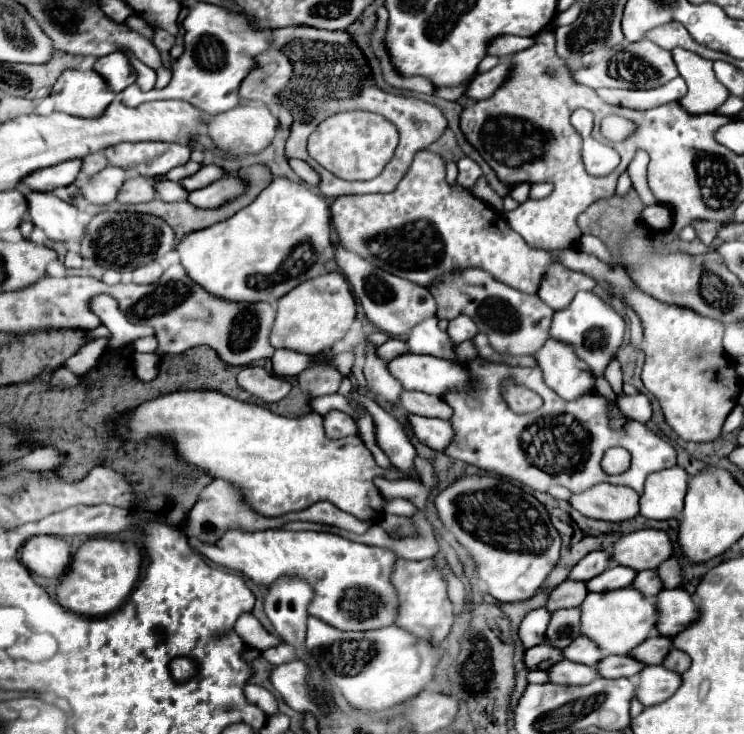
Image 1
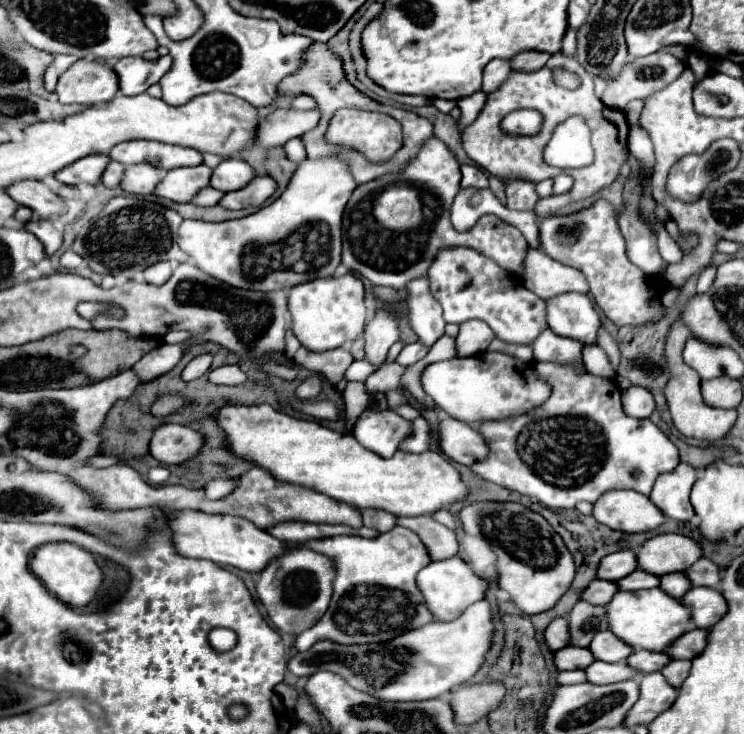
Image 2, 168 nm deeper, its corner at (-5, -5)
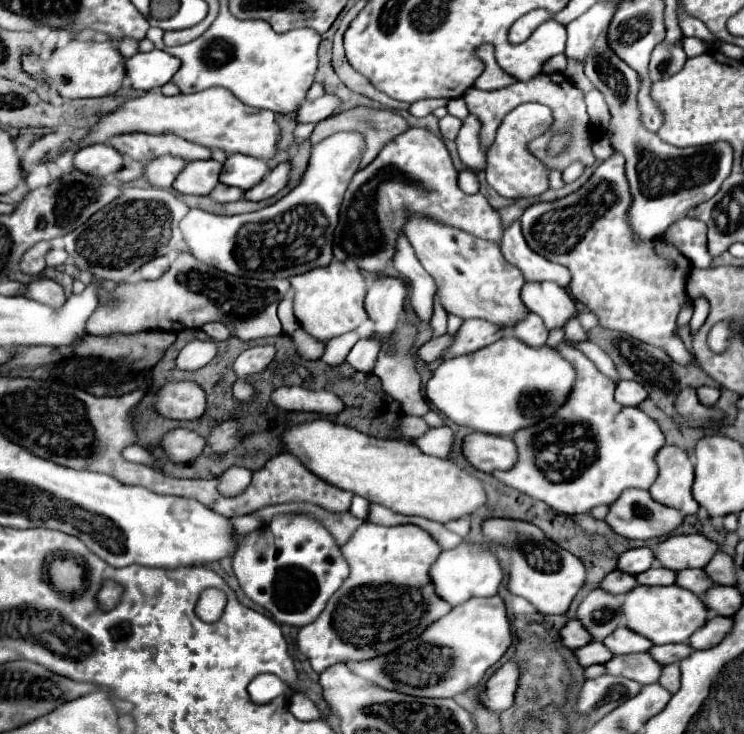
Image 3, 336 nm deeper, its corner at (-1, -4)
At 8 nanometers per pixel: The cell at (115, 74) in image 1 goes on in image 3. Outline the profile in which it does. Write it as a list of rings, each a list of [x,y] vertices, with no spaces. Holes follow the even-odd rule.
[[[153,49],[149,53],[137,53],[125,61],[125,75],[131,89],[149,91],[171,81],[181,61],[165,51]]]

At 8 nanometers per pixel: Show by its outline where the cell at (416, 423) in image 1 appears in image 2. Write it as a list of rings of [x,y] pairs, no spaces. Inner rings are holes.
[[[449,416],[439,424],[439,444],[445,456],[465,466],[473,466],[489,454],[489,446],[479,430]]]

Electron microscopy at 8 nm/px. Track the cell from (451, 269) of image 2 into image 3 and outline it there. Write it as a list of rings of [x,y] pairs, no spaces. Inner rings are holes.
[[[419,215],[411,217],[403,231],[425,271],[435,279],[437,297],[449,315],[461,319],[479,317],[499,325],[501,329],[513,329],[515,321],[527,317],[529,309],[519,299],[525,279],[515,265],[505,261],[497,243],[481,241],[461,229],[439,225],[437,221]]]

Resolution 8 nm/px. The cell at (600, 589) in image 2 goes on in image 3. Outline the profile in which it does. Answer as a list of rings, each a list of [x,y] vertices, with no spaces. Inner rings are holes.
[[[611,571],[599,585],[599,589],[607,589],[607,593],[611,595],[619,595],[619,593],[627,593],[633,587],[637,587],[637,581],[633,575],[621,573],[621,571]]]

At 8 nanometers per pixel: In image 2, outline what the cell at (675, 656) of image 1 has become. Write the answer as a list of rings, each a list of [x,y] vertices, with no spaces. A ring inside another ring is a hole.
[[[673,660],[671,664],[667,664],[661,674],[667,678],[667,682],[673,686],[673,688],[681,688],[683,680],[687,678],[689,674],[689,668],[691,668],[691,662],[689,660]]]

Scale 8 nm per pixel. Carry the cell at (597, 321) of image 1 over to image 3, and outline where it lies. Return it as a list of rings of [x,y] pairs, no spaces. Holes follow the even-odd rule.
[[[525,283],[521,299],[545,321],[547,329],[563,329],[569,319],[579,315],[575,299],[555,283]]]

